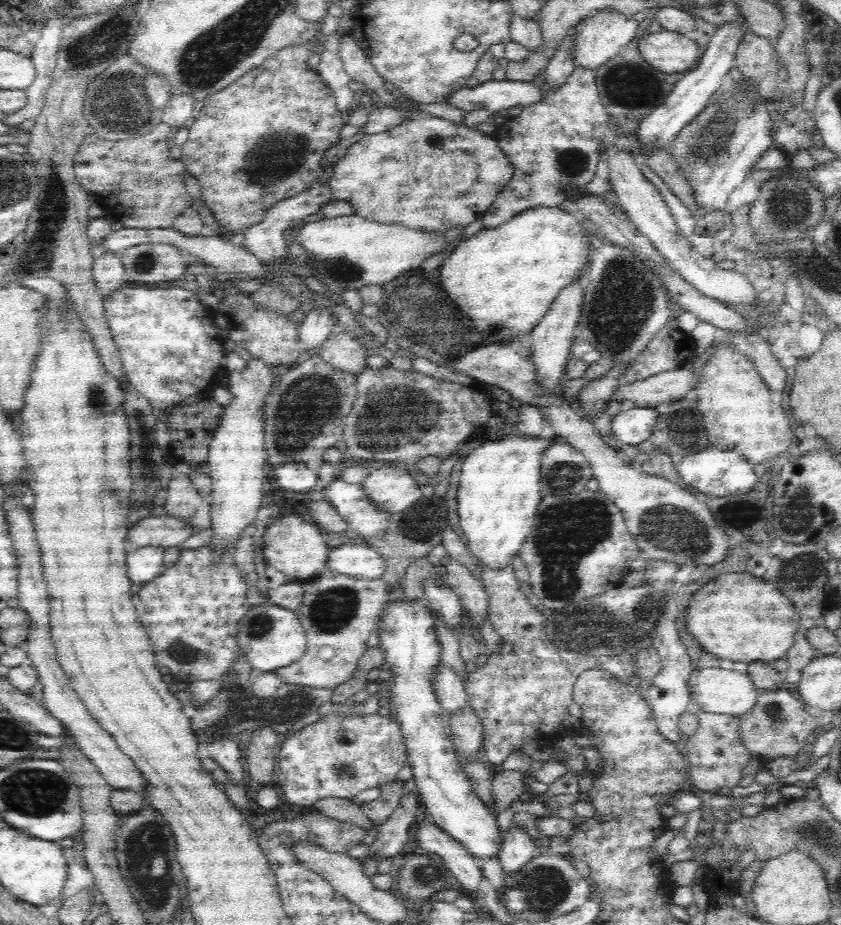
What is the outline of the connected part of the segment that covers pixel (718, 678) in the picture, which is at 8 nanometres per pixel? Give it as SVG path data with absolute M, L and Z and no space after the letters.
M721 667L694 668L688 678L688 689L690 689L691 701L696 708L712 714L727 714L738 717L746 714L754 706L760 693L747 673L740 674Z

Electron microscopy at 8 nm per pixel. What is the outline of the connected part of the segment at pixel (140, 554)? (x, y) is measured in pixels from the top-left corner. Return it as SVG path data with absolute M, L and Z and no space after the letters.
M142 546L138 550L129 550L127 554L127 577L131 584L148 584L157 576L161 575L164 556L163 546Z

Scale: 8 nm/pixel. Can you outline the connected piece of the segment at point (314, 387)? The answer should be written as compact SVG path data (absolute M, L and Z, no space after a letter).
M319 355L279 372L264 415L265 449L273 469L284 462L306 462L310 470L318 471L320 462L325 463L322 452L342 445L343 420L357 398L355 382L354 374L335 370Z

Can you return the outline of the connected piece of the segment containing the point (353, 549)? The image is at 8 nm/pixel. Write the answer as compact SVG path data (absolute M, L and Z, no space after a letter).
M342 544L338 548L332 548L326 566L338 574L362 580L381 578L386 568L380 552L358 544Z

